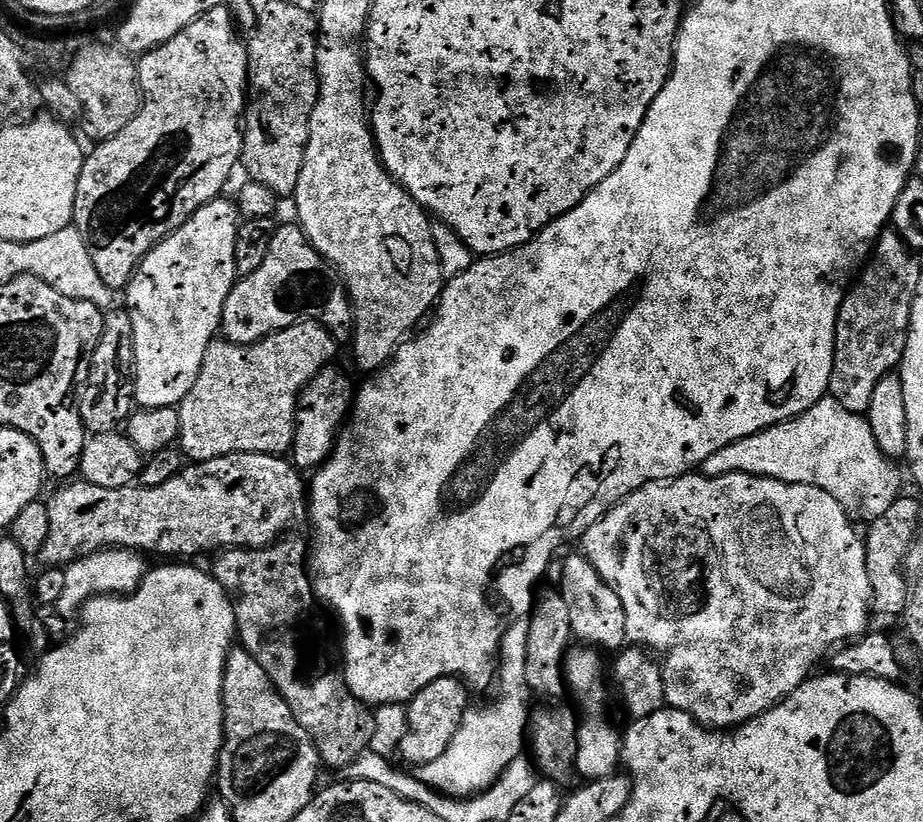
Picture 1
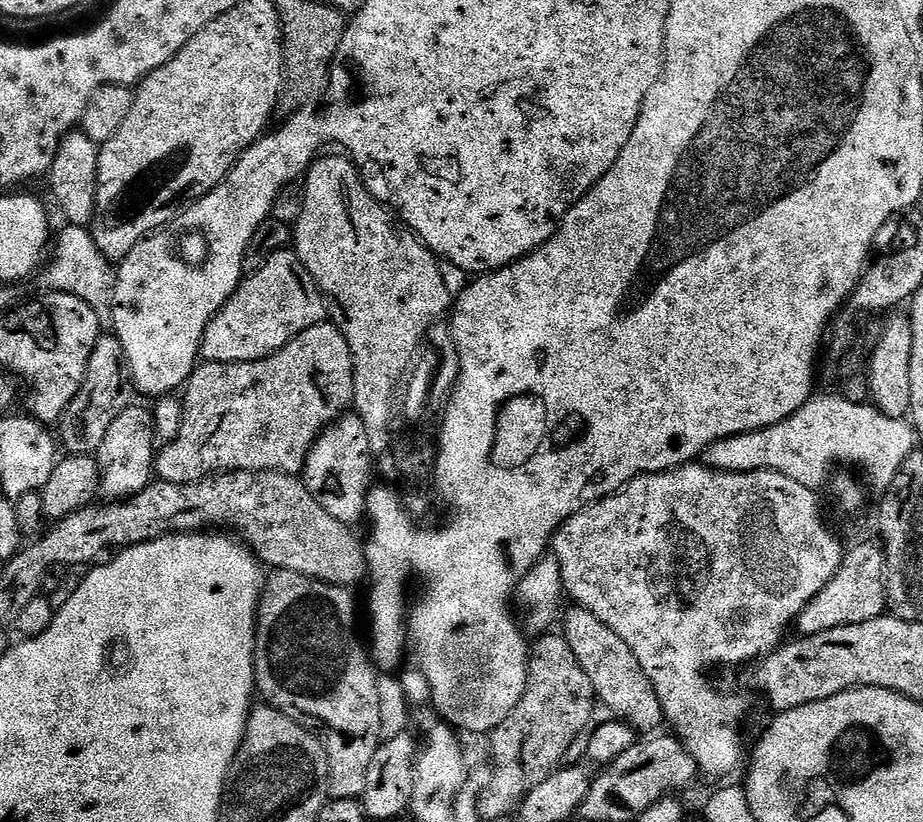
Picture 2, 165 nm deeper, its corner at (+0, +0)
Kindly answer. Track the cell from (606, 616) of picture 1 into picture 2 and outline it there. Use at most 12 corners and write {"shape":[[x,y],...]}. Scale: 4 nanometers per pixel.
{"shape":[[590,610],[564,640],[597,701],[640,734],[665,723],[630,646]]}

